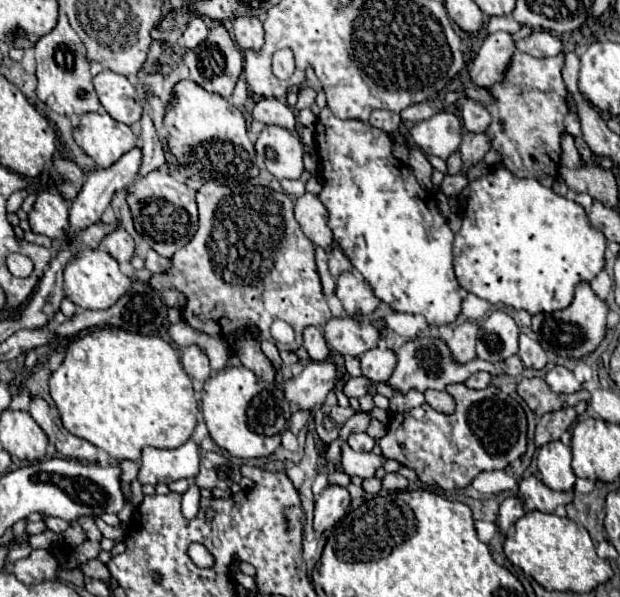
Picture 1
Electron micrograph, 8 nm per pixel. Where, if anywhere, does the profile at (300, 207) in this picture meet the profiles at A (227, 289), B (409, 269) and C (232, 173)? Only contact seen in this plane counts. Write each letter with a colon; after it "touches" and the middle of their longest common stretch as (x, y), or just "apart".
A: touches (299, 224)
B: touches (328, 217)
C: apart

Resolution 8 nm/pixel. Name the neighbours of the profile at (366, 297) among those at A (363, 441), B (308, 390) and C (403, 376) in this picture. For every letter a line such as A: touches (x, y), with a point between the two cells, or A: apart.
A: apart
B: apart
C: apart

